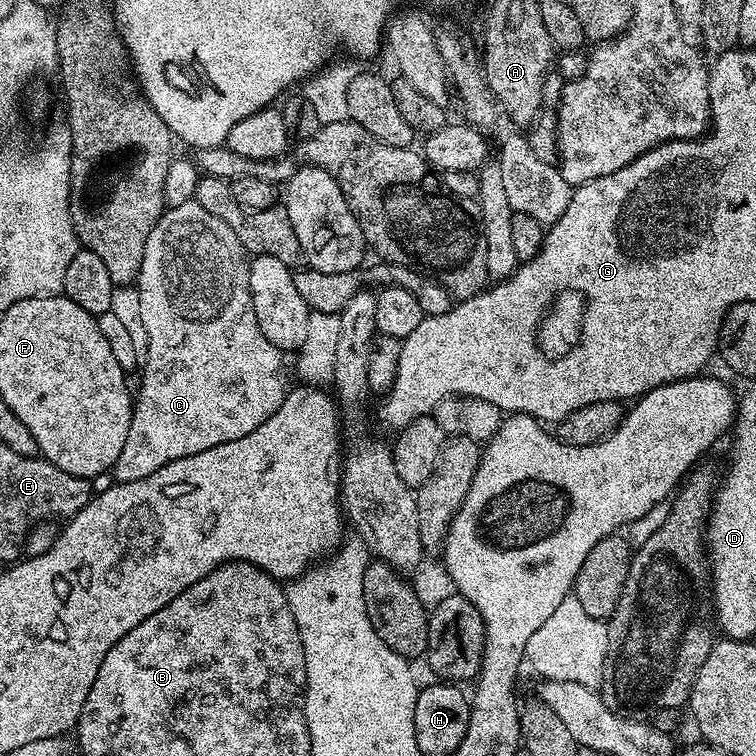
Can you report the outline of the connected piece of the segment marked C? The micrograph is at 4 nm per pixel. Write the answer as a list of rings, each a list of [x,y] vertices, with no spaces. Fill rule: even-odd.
[[[194,202],[169,207],[160,221],[150,230],[150,238],[146,238],[146,250],[142,250],[142,266],[135,278],[134,287],[138,290],[138,299],[142,305],[142,323],[146,326],[146,358],[142,361],[144,377],[140,380],[140,393],[136,392],[132,405],[132,421],[130,434],[126,434],[126,442],[122,446],[122,454],[118,454],[118,462],[112,467],[111,475],[119,483],[138,482],[138,478],[146,478],[154,474],[154,470],[162,470],[170,462],[178,458],[186,458],[190,454],[202,454],[202,450],[210,450],[210,446],[222,446],[222,442],[234,442],[234,438],[243,438],[250,434],[282,406],[284,394],[290,387],[290,381],[284,377],[285,353],[274,346],[262,334],[262,326],[258,326],[258,318],[254,318],[254,302],[250,294],[249,253],[245,252],[242,242],[238,242],[238,234],[222,222],[222,218],[214,218],[210,210],[204,210]]]

